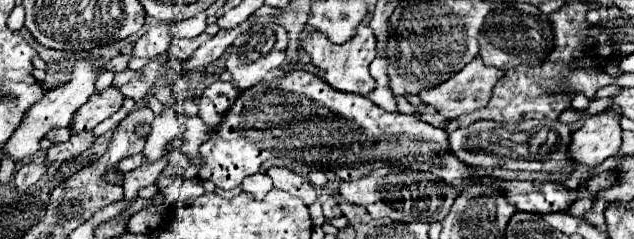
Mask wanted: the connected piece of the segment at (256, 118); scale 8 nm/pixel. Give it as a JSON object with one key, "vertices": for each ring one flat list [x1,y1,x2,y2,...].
{"vertices":[[292,70,272,82,262,82,256,88,248,88,248,92,240,92,232,110,224,116,224,122,214,128,208,142,200,146,200,156,204,160,204,168,200,170,200,178,214,182,222,190,230,190,242,184,242,180,250,174,260,170,260,164,268,158,290,156,304,160,320,170,332,170,340,180,354,182,364,178,376,168,382,166,404,166,410,170,424,170,432,172,444,182,454,188,462,188,466,184,490,184,500,188,506,196,508,204,512,204,518,212,532,212,532,214,548,214,548,212,562,212,566,210,578,196,578,192,566,190,560,182,520,182,520,180,502,180,488,174,478,174,468,164,462,164,448,148,448,134,446,130,434,128,414,116,402,116,398,112,386,112,374,102,364,96,352,96,344,92,336,92,324,84,316,74,306,70]]}

